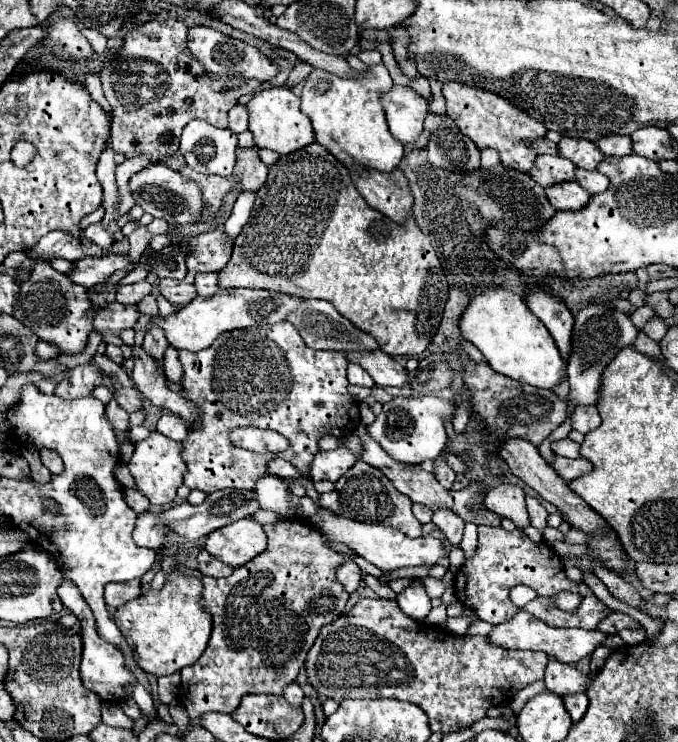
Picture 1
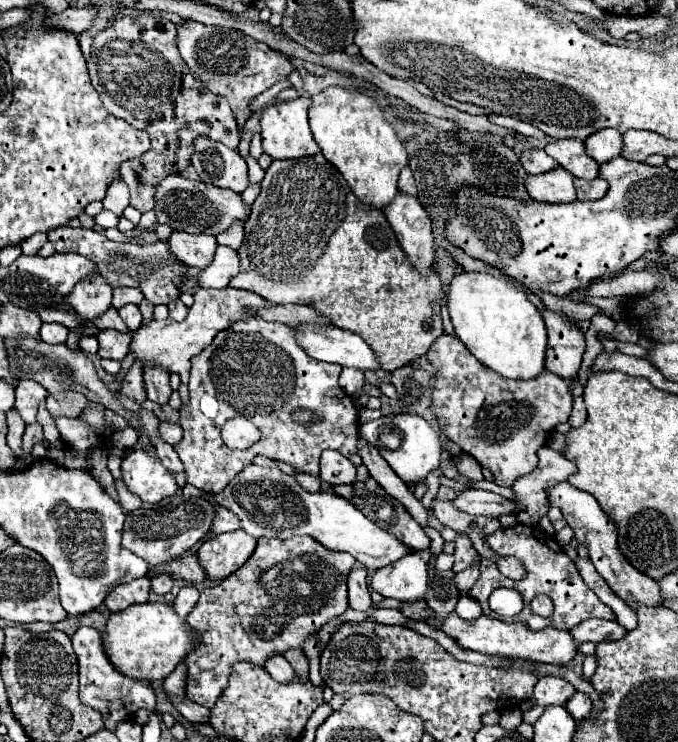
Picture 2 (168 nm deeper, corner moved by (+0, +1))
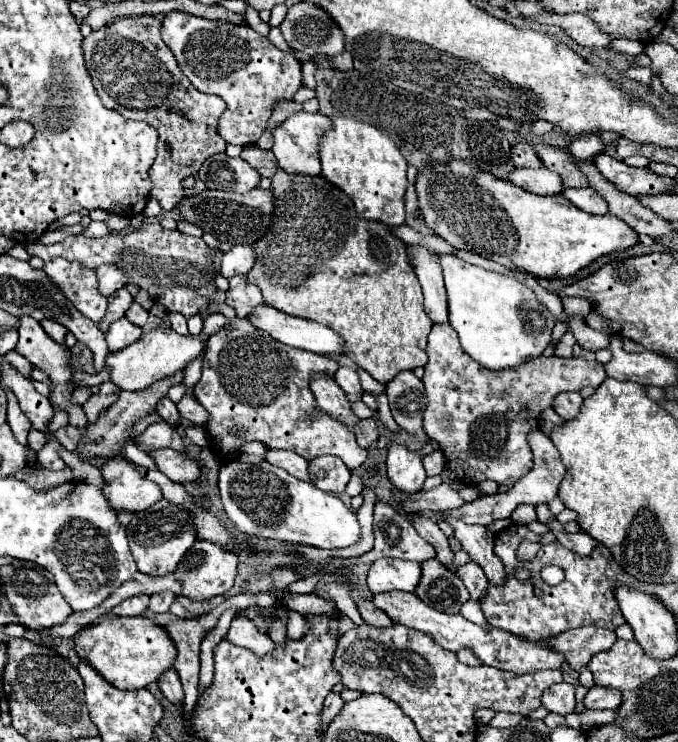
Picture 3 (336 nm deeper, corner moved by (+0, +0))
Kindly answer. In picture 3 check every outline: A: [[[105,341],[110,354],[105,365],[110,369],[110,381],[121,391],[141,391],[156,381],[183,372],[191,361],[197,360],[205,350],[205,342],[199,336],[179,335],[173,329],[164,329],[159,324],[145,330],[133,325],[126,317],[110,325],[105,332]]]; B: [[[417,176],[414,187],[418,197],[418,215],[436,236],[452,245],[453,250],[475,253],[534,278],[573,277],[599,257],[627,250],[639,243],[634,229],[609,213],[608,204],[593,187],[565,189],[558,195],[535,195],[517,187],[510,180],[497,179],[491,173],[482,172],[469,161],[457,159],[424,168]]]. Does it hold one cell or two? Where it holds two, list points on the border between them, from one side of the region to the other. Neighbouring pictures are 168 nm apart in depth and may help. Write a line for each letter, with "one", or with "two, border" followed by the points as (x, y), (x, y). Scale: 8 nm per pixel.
A: two, border (146, 330), (133, 342), (119, 350), (110, 352)
B: two, border (562, 194), (585, 212), (600, 215), (606, 214), (608, 211)

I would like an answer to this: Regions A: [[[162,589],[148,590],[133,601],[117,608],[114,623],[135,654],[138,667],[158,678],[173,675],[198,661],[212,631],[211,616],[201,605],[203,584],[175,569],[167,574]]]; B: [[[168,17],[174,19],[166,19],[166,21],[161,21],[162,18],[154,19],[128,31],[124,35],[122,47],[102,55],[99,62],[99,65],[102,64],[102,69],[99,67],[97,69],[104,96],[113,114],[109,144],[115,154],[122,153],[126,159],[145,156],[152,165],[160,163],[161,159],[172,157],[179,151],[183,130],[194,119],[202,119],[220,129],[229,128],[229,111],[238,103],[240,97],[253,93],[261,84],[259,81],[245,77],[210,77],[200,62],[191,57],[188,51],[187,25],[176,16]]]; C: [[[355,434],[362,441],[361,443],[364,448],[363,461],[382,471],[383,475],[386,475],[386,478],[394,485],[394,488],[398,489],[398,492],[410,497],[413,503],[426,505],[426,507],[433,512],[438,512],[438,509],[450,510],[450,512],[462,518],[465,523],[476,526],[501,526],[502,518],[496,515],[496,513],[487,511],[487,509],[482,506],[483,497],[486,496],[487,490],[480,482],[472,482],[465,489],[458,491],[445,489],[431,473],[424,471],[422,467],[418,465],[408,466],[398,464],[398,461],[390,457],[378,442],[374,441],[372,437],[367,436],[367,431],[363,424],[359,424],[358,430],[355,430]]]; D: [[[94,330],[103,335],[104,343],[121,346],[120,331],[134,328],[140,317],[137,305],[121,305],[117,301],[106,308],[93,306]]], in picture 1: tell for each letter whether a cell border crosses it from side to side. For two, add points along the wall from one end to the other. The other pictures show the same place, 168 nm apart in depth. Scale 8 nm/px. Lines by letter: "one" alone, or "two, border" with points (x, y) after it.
A: one
B: one
C: one
D: one

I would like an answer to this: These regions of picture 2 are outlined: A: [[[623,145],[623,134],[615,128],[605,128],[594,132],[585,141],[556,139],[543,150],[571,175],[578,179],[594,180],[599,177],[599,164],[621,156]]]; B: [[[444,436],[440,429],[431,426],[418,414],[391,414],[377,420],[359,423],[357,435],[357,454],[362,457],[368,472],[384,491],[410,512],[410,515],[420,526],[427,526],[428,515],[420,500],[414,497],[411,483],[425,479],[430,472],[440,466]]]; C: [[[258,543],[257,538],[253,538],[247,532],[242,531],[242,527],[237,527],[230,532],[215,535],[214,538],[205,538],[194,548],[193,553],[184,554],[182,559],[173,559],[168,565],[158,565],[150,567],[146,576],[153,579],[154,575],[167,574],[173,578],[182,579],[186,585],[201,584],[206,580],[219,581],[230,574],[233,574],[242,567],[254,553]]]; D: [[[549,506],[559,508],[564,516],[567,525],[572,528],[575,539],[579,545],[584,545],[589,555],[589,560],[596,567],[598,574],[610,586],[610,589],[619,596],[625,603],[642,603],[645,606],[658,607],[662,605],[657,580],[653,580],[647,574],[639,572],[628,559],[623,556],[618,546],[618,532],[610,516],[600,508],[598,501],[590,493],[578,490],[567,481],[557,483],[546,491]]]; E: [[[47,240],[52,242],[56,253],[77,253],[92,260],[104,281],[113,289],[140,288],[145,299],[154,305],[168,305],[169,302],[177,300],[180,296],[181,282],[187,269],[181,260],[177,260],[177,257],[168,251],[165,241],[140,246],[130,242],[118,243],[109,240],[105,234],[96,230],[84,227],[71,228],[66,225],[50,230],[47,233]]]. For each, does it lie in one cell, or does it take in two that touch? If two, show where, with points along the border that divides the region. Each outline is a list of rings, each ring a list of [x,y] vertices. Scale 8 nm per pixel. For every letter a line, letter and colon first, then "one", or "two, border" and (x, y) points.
A: two, border (584, 141), (585, 151), (598, 164)
B: two, border (358, 435), (369, 442), (389, 467), (409, 486)
C: two, border (194, 553), (201, 566), (209, 578)
D: one
E: one

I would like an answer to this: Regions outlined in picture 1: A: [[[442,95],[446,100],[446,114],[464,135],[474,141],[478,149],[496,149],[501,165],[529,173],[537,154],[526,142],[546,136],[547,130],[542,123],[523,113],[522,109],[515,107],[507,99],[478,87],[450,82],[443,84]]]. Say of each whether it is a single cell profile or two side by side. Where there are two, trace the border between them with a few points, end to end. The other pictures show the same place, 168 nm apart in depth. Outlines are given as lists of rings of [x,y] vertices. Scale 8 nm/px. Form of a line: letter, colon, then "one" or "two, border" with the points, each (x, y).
A: one

